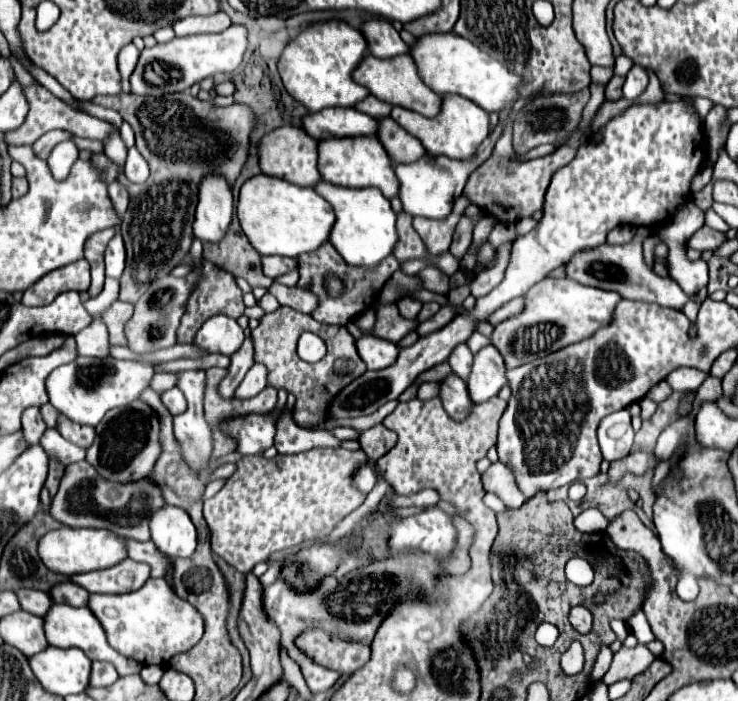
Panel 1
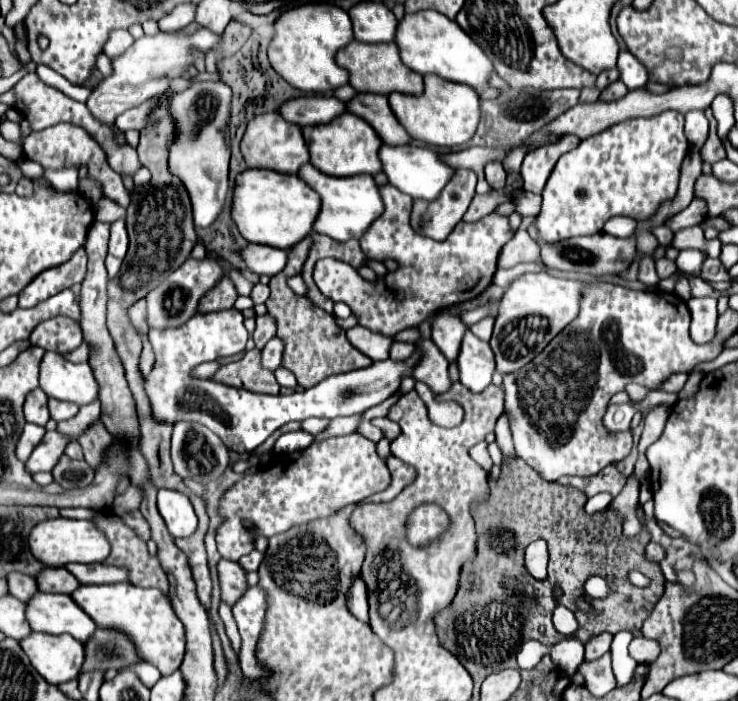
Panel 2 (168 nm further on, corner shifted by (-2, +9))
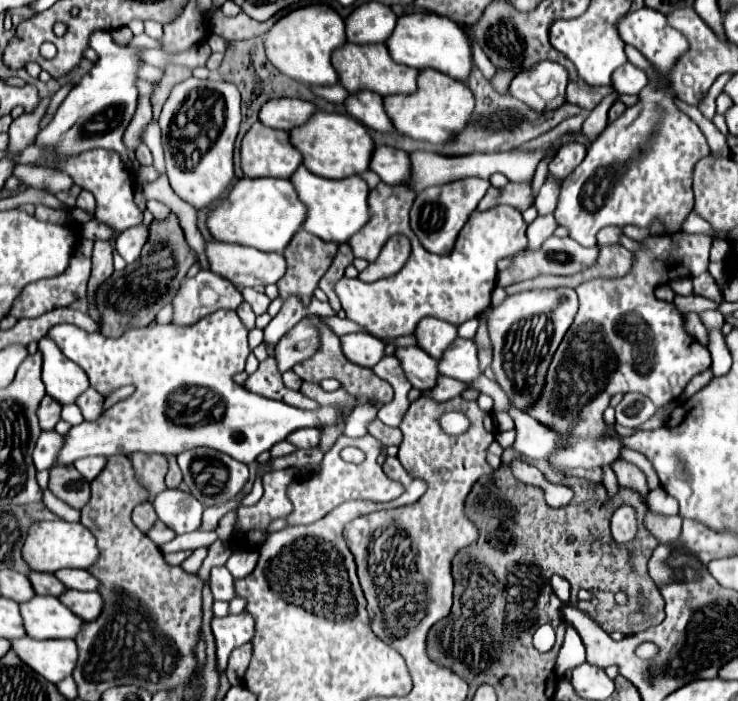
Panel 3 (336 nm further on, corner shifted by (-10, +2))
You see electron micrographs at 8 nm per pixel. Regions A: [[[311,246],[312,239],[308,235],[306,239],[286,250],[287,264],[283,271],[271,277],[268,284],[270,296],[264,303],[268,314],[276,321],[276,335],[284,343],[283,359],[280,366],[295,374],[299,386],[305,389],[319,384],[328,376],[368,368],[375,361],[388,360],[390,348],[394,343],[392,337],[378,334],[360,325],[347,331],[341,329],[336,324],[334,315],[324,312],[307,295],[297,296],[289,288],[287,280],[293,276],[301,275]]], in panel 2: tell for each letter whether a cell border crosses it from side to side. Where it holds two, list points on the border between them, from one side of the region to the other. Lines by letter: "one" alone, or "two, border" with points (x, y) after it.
A: two, border (346, 331), (344, 333), (346, 339), (373, 361)

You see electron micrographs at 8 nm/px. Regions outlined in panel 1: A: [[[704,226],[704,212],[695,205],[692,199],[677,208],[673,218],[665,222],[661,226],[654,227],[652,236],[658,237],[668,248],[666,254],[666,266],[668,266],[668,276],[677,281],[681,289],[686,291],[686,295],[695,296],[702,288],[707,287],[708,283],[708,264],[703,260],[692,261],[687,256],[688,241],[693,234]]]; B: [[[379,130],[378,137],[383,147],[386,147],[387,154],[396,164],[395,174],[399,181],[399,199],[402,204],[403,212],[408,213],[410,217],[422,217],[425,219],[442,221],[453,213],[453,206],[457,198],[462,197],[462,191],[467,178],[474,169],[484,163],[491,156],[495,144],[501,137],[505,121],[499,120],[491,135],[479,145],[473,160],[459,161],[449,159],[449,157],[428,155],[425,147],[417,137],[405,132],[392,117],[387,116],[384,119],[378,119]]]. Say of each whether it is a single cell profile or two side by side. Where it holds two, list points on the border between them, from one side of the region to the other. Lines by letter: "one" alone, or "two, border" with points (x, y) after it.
A: one
B: two, border (427, 155), (410, 163), (396, 164)

